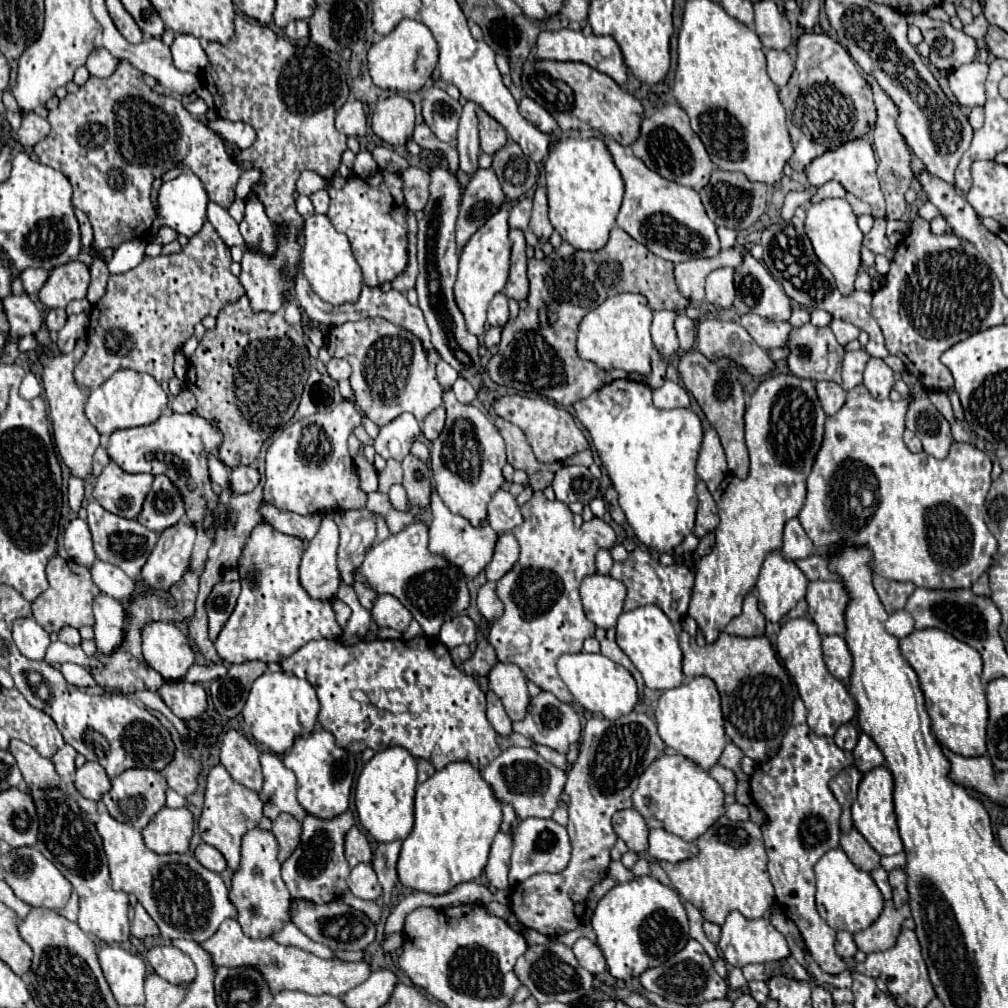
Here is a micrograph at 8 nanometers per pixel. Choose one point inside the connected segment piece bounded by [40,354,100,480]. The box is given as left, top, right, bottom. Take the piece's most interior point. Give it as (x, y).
(76, 439)

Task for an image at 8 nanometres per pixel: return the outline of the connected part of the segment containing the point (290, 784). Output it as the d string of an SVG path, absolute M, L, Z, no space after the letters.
M264 752L260 756L264 772L264 788L260 800L264 804L264 816L276 820L278 814L288 812L300 823L306 818L306 810L296 800L296 776L288 770L276 754Z

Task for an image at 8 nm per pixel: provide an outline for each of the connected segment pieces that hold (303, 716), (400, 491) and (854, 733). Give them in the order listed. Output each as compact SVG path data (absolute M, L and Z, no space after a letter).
M264 672L252 684L242 716L244 726L256 744L270 752L284 754L288 748L292 748L296 736L308 736L308 732L314 732L318 722L318 698L306 680L284 672Z
M400 484L392 486L390 492L388 492L388 496L390 496L390 502L392 502L398 510L404 510L404 508L406 508L406 492L404 492L404 488L402 488Z
M854 724L840 726L840 730L834 736L834 742L836 742L838 748L844 748L844 750L850 752L856 746L856 742L858 742L858 730L854 728Z

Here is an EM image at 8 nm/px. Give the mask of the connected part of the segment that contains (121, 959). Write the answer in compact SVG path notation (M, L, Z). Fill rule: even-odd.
M114 944L102 948L98 952L98 960L120 1006L144 1004L146 964L140 956L130 954L128 950Z

